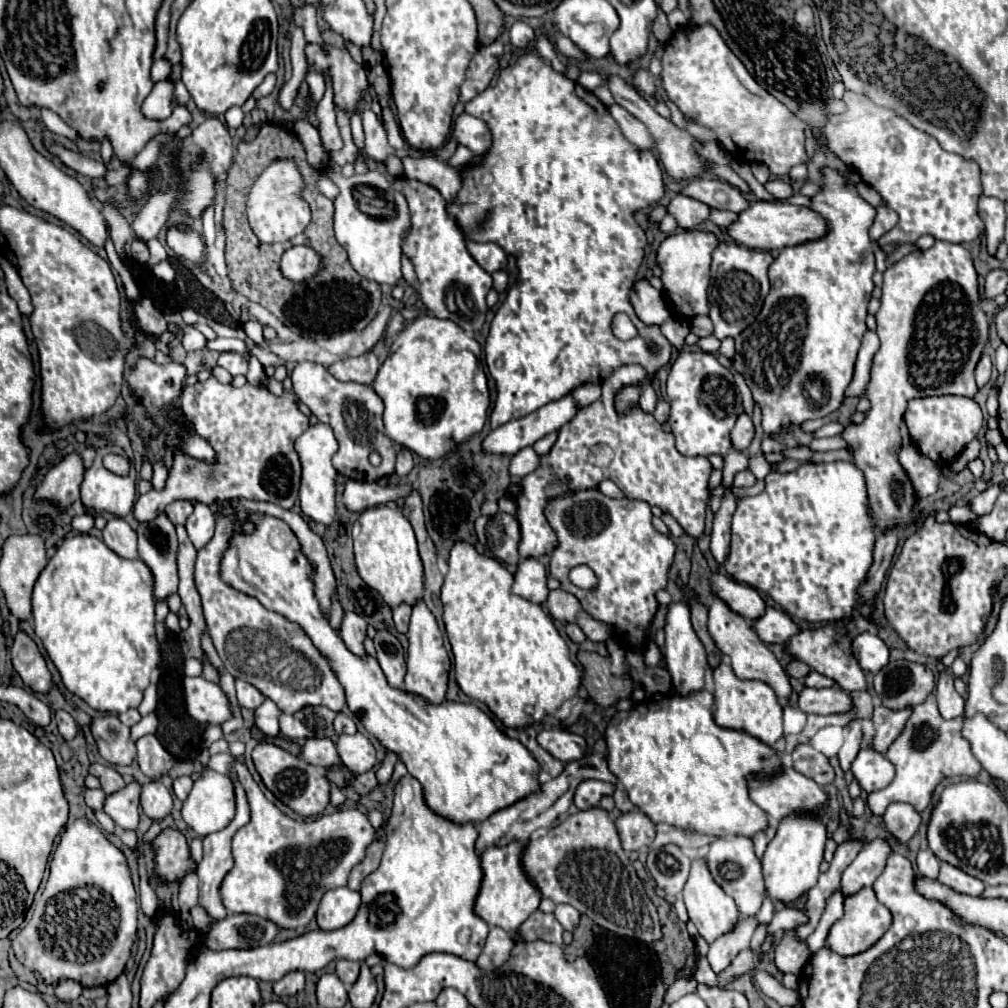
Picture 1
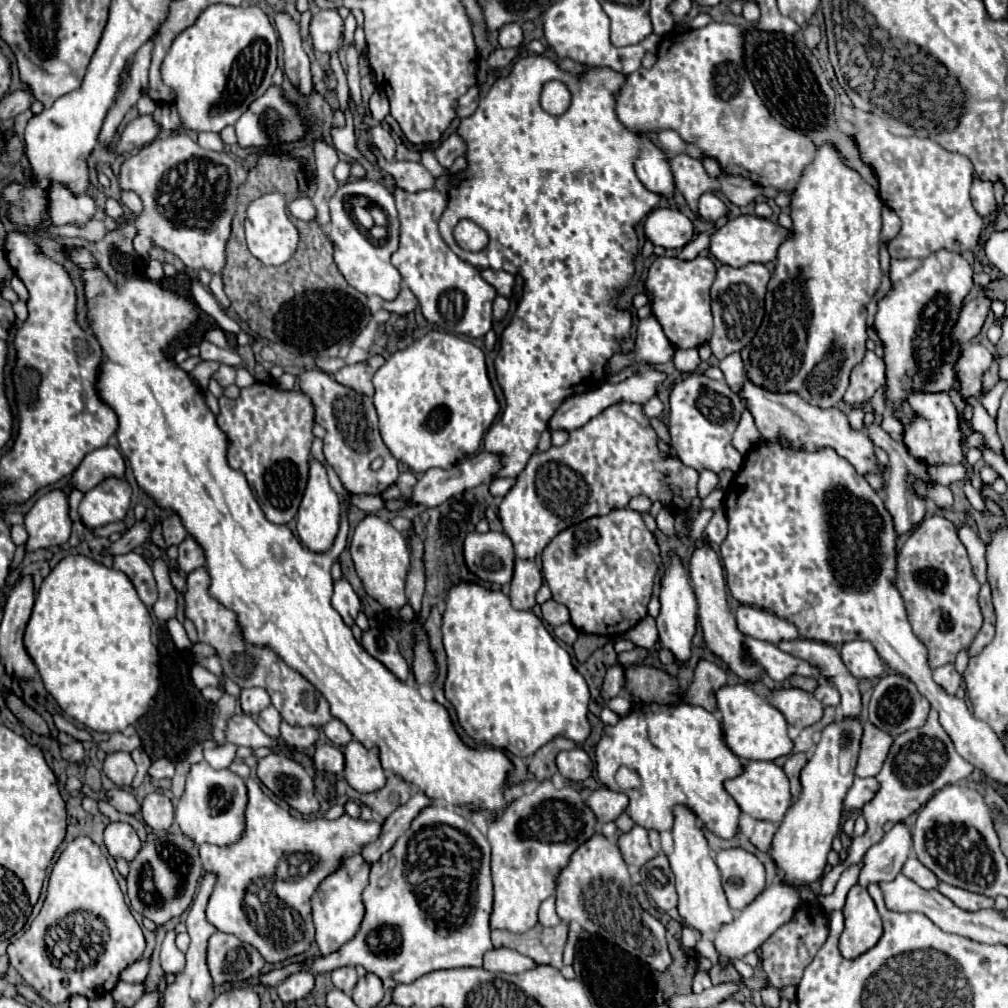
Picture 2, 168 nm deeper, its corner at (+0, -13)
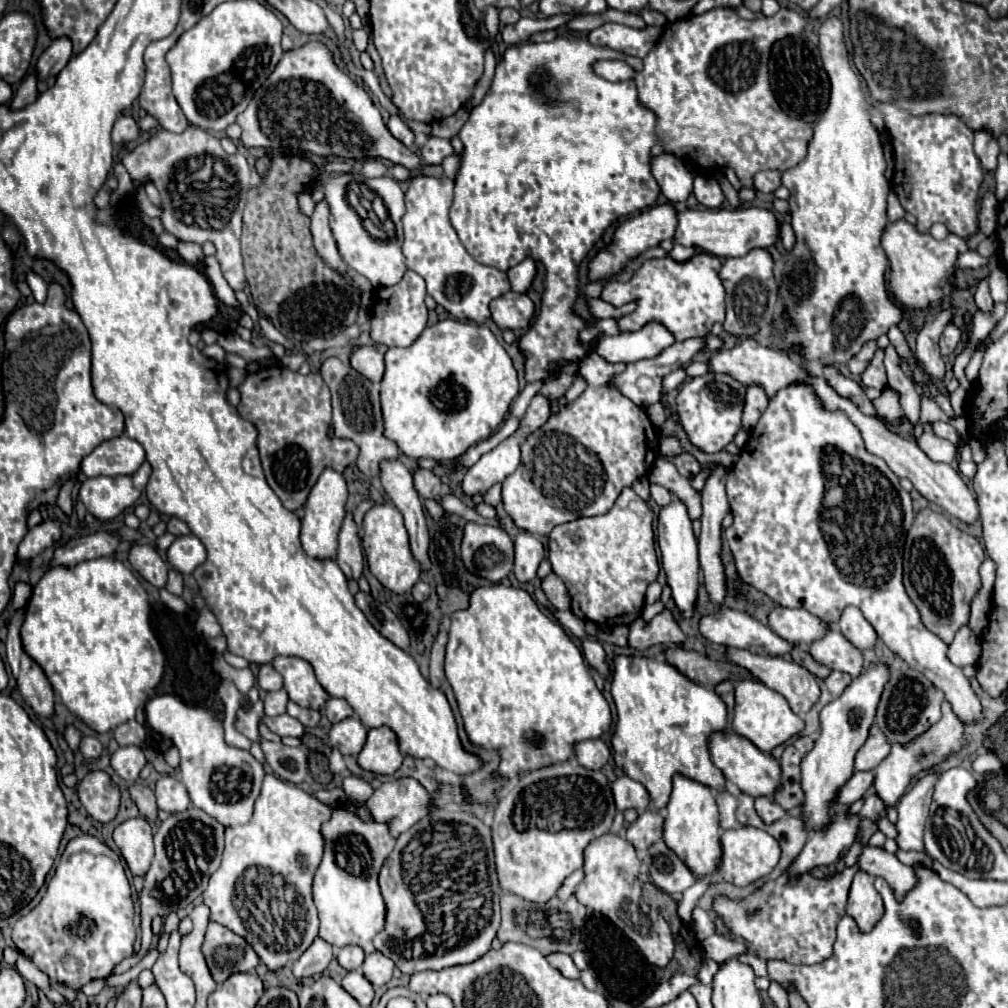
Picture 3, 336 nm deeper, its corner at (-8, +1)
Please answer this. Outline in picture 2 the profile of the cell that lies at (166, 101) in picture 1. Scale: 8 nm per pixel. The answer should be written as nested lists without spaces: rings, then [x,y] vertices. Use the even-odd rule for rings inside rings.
[[[152,114],[138,116],[120,134],[118,150],[120,152],[130,152],[134,148],[142,148],[142,146],[150,144],[152,140],[156,140],[160,136],[160,132],[162,132],[162,126],[156,122],[156,118]]]

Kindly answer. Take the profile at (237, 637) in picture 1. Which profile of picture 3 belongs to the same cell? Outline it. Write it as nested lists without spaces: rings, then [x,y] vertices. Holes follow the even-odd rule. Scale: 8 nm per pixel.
[[[276,658],[274,668],[284,676],[284,690],[290,700],[304,706],[320,710],[328,700],[328,692],[320,686],[314,676],[312,666],[302,658]]]

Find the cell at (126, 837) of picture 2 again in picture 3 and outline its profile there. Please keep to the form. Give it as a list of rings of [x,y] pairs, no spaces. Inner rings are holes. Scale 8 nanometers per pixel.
[[[130,818],[122,822],[114,830],[114,842],[122,852],[130,872],[134,876],[144,878],[146,870],[150,868],[154,846],[152,846],[152,830],[148,820],[144,818]]]

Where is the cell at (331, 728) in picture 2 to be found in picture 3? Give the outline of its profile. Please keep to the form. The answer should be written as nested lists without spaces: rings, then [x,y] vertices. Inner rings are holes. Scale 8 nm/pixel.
[[[330,696],[330,698],[326,700],[324,712],[326,712],[326,718],[328,718],[332,724],[336,724],[336,722],[348,718],[348,716],[354,716],[354,710],[350,708],[350,704],[348,704],[346,700],[334,698],[334,696]]]

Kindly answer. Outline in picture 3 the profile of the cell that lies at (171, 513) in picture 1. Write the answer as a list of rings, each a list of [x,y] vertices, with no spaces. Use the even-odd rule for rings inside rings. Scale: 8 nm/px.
[[[170,518],[170,520],[168,520],[168,532],[174,534],[174,536],[186,536],[186,534],[190,534],[190,528],[188,528],[182,520]]]

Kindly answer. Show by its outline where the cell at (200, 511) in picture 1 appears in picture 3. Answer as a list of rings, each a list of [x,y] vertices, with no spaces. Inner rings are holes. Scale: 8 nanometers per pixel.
[[[180,536],[176,538],[168,548],[168,562],[182,574],[192,574],[196,566],[200,566],[206,560],[206,548],[204,544],[194,536]]]

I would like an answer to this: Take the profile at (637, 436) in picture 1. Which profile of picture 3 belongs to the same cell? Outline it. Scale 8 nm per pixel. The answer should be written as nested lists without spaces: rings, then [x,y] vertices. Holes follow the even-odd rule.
[[[594,350],[586,354],[580,362],[580,372],[586,378],[586,390],[568,404],[566,398],[558,398],[558,412],[550,412],[550,418],[522,442],[522,462],[514,474],[502,482],[502,502],[508,516],[516,522],[520,530],[530,534],[546,536],[558,524],[572,522],[580,516],[606,514],[622,488],[632,486],[640,476],[646,476],[658,452],[658,434],[652,422],[648,420],[644,408],[630,402],[622,392],[614,390],[610,378],[616,372],[614,364],[598,358]]]

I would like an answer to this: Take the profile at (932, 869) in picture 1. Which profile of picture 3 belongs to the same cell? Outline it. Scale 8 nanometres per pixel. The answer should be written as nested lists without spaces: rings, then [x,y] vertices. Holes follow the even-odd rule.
[[[898,850],[898,852],[896,852],[896,858],[898,858],[902,864],[906,864],[906,866],[918,866],[918,864],[922,864],[922,866],[928,866],[928,868],[930,868],[930,858],[928,858],[928,854],[924,854],[924,852],[916,852],[916,850],[904,852],[904,850]]]

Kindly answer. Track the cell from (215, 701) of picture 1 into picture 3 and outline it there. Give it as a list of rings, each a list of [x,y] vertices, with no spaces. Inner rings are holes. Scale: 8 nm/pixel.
[[[280,714],[280,716],[276,716],[276,718],[264,718],[262,720],[272,732],[276,732],[278,736],[296,736],[296,738],[302,738],[304,736],[304,732],[306,732],[306,728],[296,720],[296,718],[292,718],[292,716],[288,716],[288,714]]]

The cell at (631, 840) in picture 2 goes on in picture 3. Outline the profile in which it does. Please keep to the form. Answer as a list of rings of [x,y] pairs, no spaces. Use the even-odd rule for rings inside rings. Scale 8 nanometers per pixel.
[[[646,810],[644,814],[638,816],[638,820],[634,824],[630,824],[630,828],[626,832],[626,840],[636,850],[646,850],[662,838],[662,824],[664,824],[664,818],[658,812]]]

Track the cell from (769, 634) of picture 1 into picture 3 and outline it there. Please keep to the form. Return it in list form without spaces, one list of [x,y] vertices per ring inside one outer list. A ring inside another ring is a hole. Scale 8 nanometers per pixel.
[[[830,630],[822,640],[814,642],[810,646],[810,654],[830,670],[840,670],[850,676],[858,676],[862,672],[862,652],[838,630]]]

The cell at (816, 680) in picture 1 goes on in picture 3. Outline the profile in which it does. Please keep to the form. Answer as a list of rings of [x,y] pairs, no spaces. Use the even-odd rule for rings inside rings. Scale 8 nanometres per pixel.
[[[832,672],[832,674],[826,678],[826,688],[830,690],[830,694],[832,694],[834,698],[838,698],[838,696],[844,692],[844,688],[850,684],[850,680],[852,680],[852,676],[846,674],[846,672]]]

